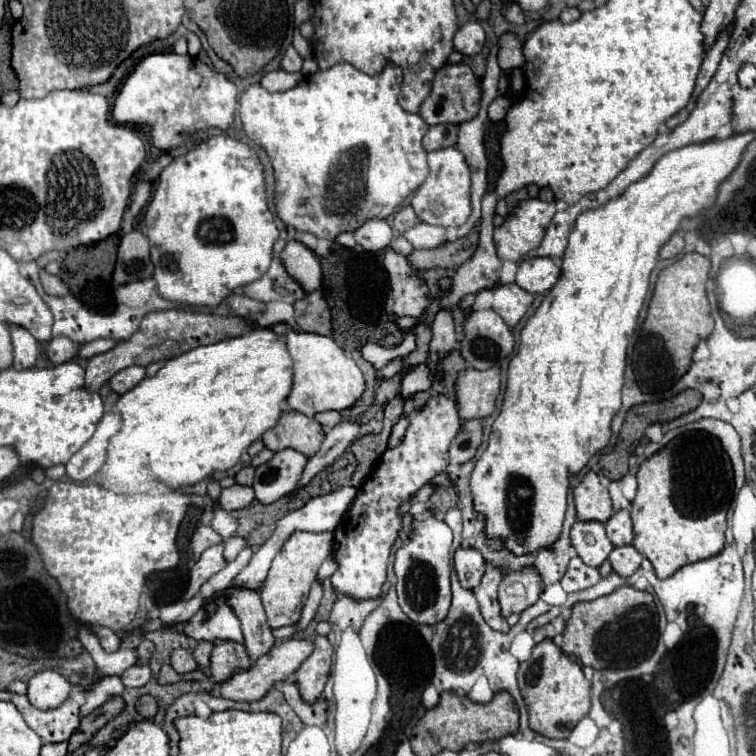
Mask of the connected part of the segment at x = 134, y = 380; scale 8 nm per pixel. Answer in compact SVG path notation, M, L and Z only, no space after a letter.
M129 366L129 368L123 368L121 372L117 372L117 374L109 380L109 386L111 386L117 394L123 394L123 392L135 388L143 378L145 378L145 368L143 368L143 366Z

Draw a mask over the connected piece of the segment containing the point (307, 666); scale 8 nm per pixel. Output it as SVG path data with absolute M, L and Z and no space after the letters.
M315 636L313 646L315 648L311 656L295 672L295 682L299 686L299 692L307 702L315 702L321 696L325 682L329 678L331 654L333 654L333 646L329 644L327 636Z

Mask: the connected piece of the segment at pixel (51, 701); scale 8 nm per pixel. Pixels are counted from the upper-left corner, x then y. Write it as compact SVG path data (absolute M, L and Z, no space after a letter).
M48 669L35 674L29 680L27 698L39 710L53 710L69 698L71 690L73 690L73 684L67 678L63 678L55 670Z

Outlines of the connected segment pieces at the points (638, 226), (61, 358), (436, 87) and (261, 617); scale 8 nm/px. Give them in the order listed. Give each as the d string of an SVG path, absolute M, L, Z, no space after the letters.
M747 132L729 136L727 140L709 140L673 150L619 198L609 200L603 208L579 214L569 234L561 276L521 330L519 350L507 368L503 408L493 422L489 446L471 472L473 504L485 516L487 536L503 538L507 548L517 556L537 552L559 538L567 510L569 474L577 474L595 452L609 444L611 420L621 408L627 344L635 332L659 248L677 232L683 218L695 216L715 204L717 186L737 168L745 146L753 138L755 134Z
M65 336L51 338L47 342L47 358L51 360L51 364L63 364L67 360L73 360L77 356L77 350L79 350L79 344L71 342Z
M445 64L433 80L433 88L429 98L423 100L419 116L429 124L461 124L465 120L471 120L477 116L479 110L479 96L481 88L479 82L473 76L473 70L467 64Z
M227 586L225 590L213 594L205 600L203 610L205 614L213 614L217 610L217 598L223 596L225 604L233 608L237 618L243 624L243 636L245 636L245 648L251 660L257 660L259 656L267 654L273 646L273 634L267 624L267 616L261 604L261 592L251 590L245 586Z

